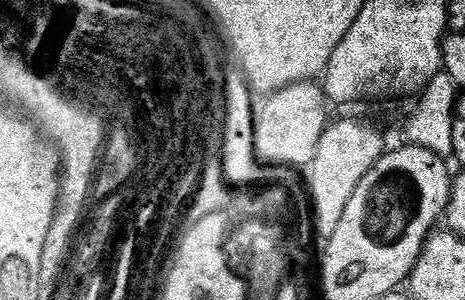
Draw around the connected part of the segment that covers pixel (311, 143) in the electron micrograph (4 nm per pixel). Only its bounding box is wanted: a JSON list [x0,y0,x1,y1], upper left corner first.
[254,81,330,169]

